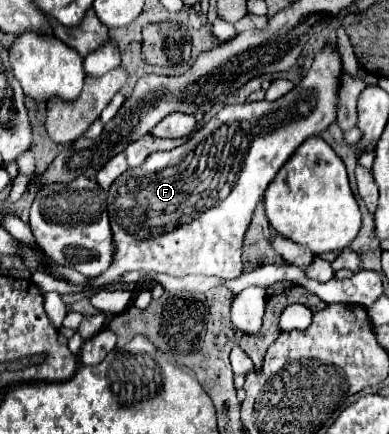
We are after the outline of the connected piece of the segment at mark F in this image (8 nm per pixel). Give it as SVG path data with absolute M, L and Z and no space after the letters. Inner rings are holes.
M325 46L307 72L307 76L285 96L275 102L245 102L237 106L225 106L219 110L199 132L195 132L185 144L169 150L169 152L153 152L143 166L129 168L125 174L111 184L107 194L107 210L111 218L111 230L117 246L115 260L111 268L93 280L89 288L73 286L65 280L57 280L49 274L37 272L33 274L33 284L45 292L59 294L75 294L85 290L95 290L105 284L115 282L123 272L145 270L159 272L169 276L187 276L187 274L203 274L217 276L223 280L231 280L241 276L241 244L243 236L249 228L255 206L263 200L263 194L279 168L289 160L289 156L299 148L299 144L311 136L323 132L329 124L335 122L335 100L339 90L339 74L341 74L341 56L335 46Z

